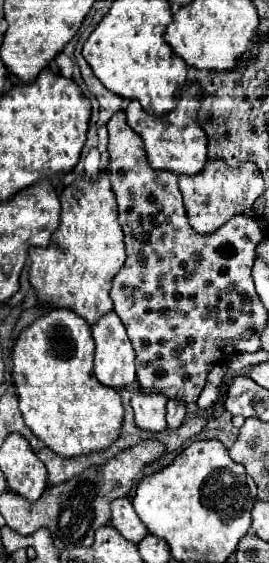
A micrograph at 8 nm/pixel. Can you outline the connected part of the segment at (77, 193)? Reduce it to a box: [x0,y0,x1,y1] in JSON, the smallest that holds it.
[30,173,126,325]

